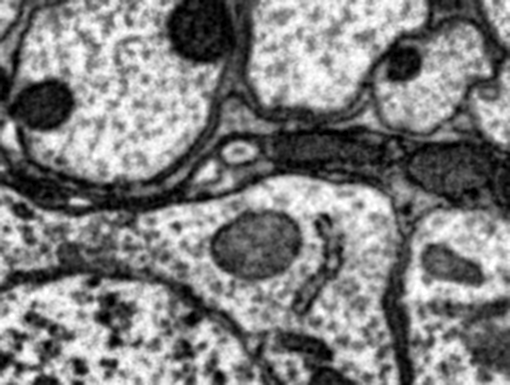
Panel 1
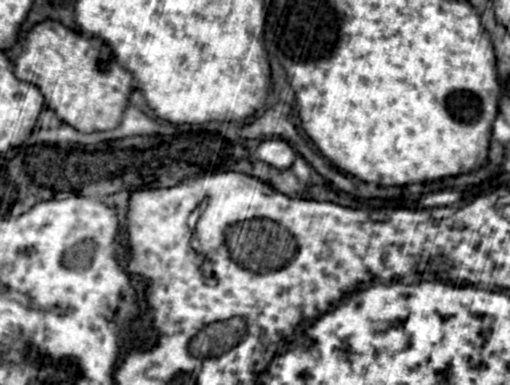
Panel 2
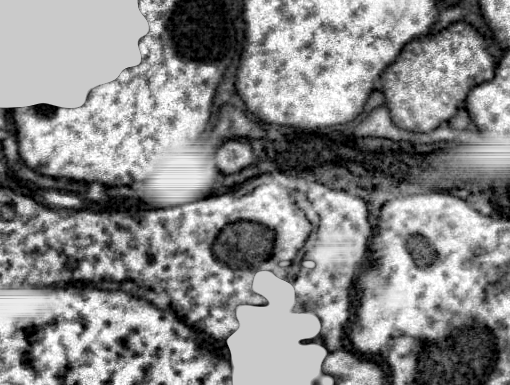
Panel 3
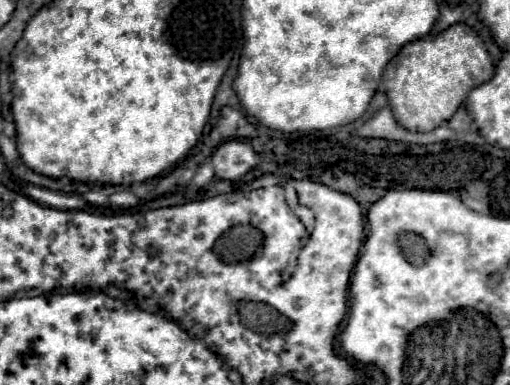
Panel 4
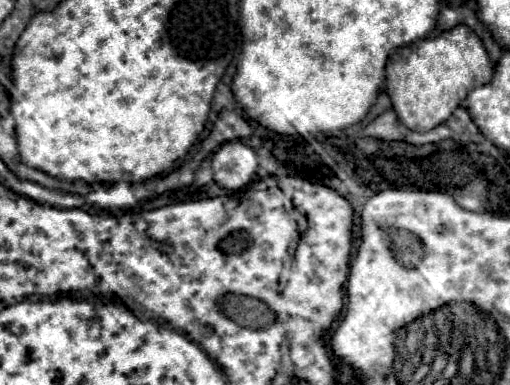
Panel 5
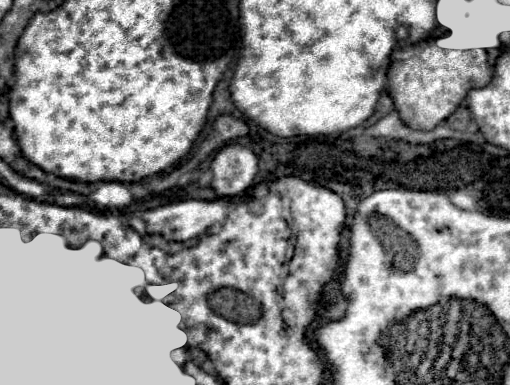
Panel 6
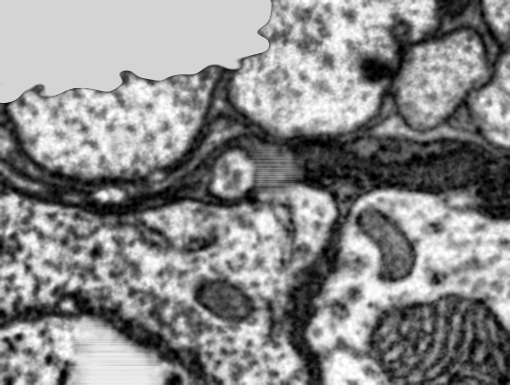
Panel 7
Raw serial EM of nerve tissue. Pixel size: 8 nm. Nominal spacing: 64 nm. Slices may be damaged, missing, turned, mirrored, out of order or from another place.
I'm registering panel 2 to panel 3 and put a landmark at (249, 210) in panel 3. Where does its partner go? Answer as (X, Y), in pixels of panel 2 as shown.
(260, 210)

